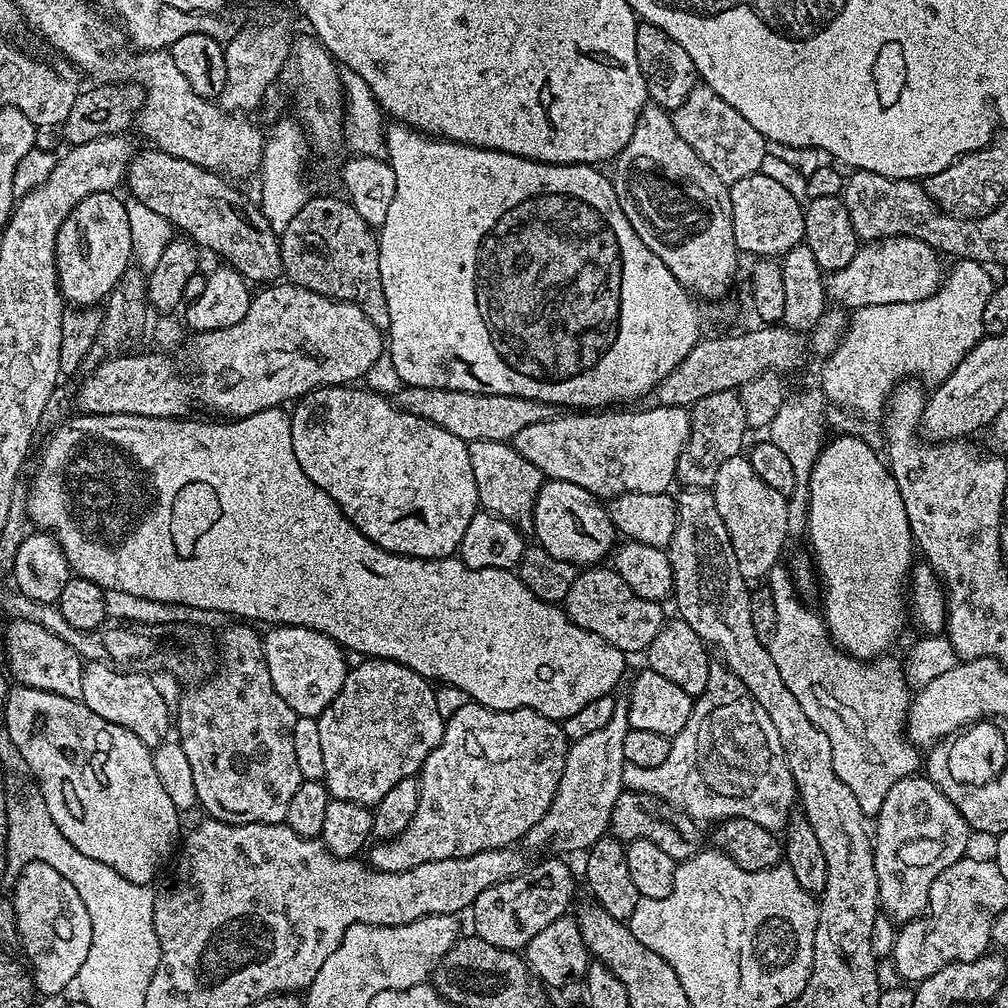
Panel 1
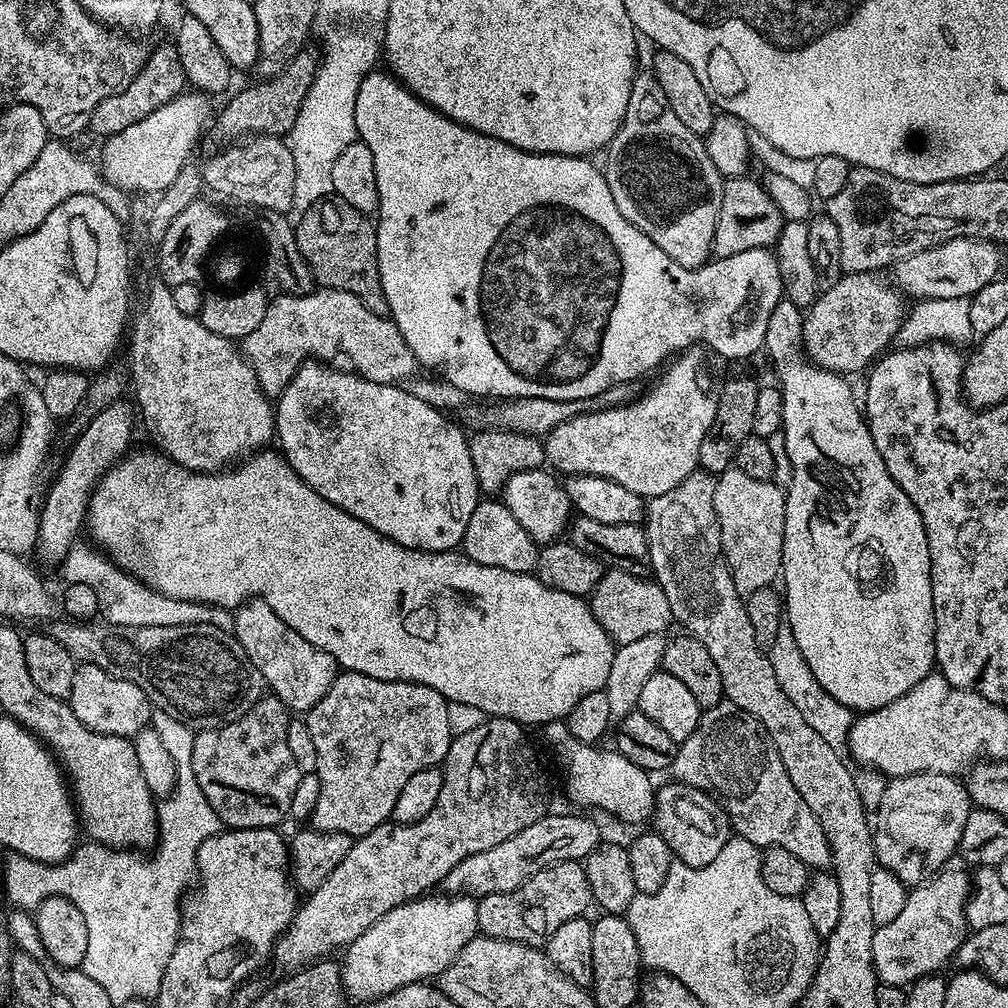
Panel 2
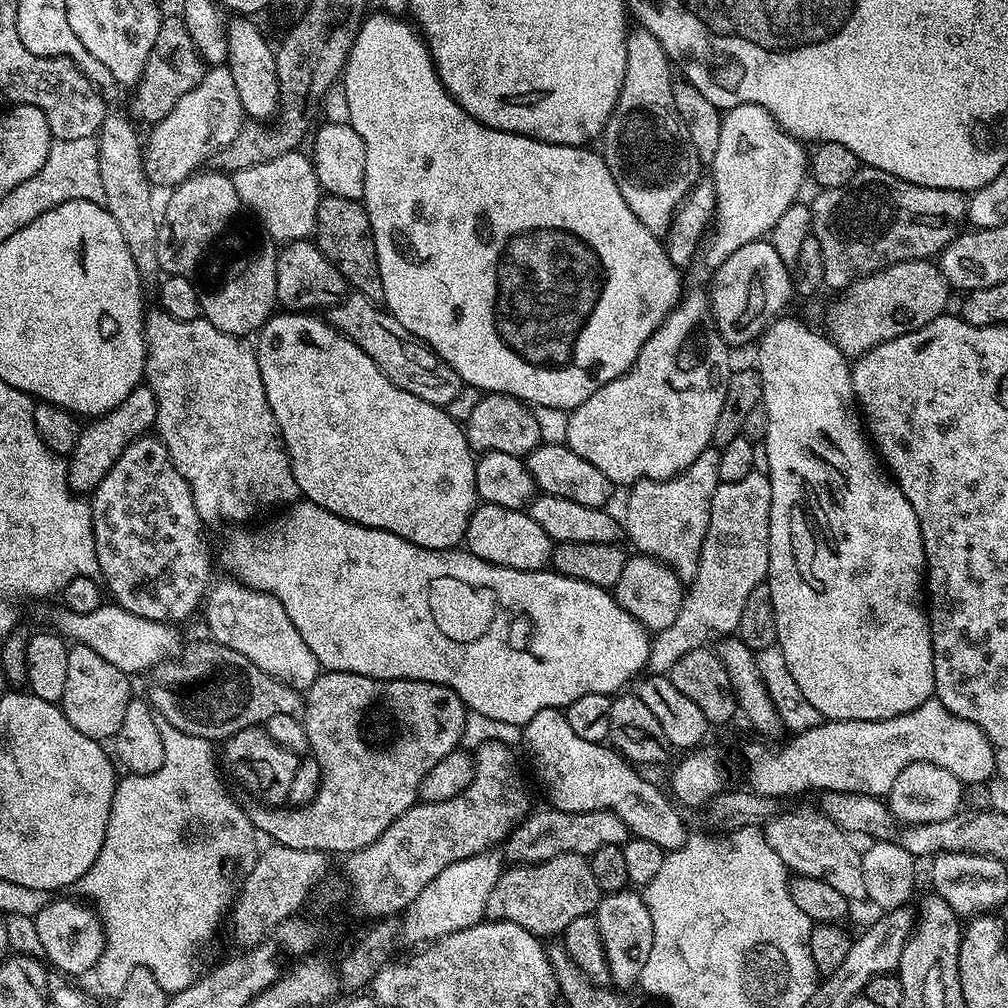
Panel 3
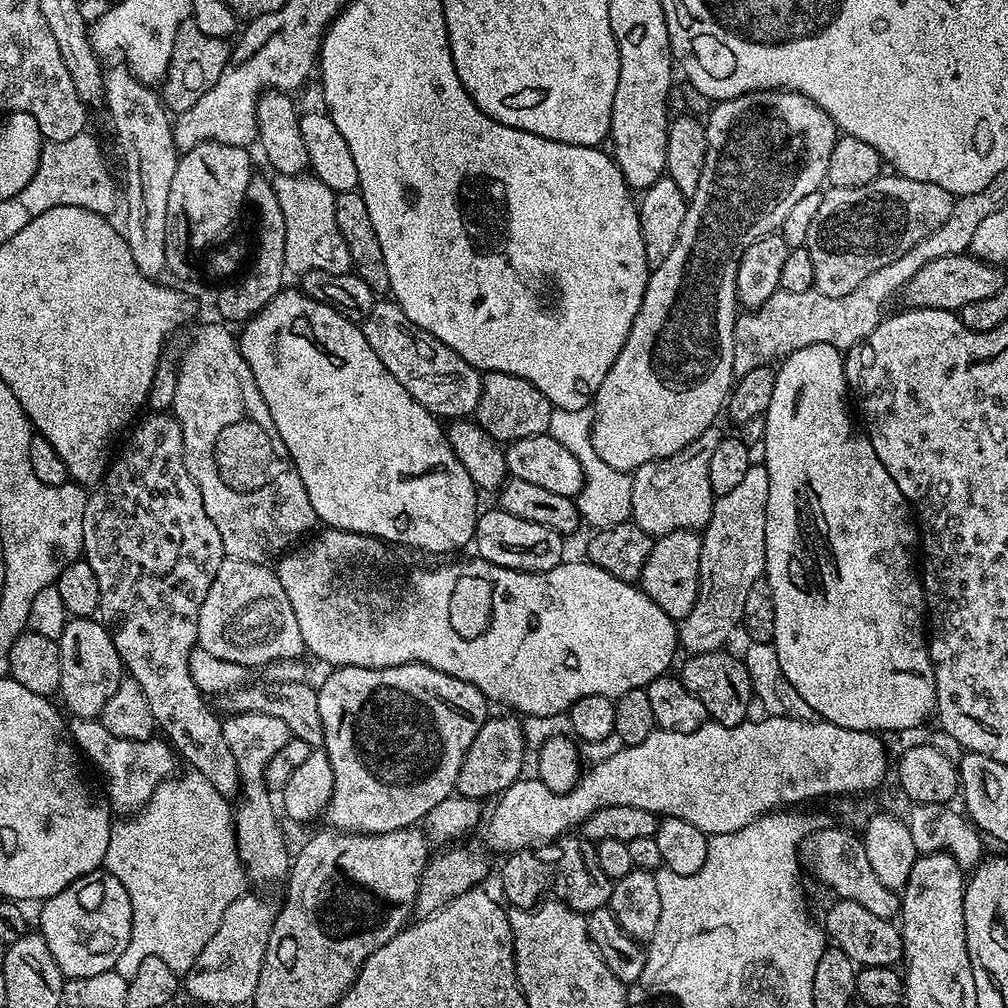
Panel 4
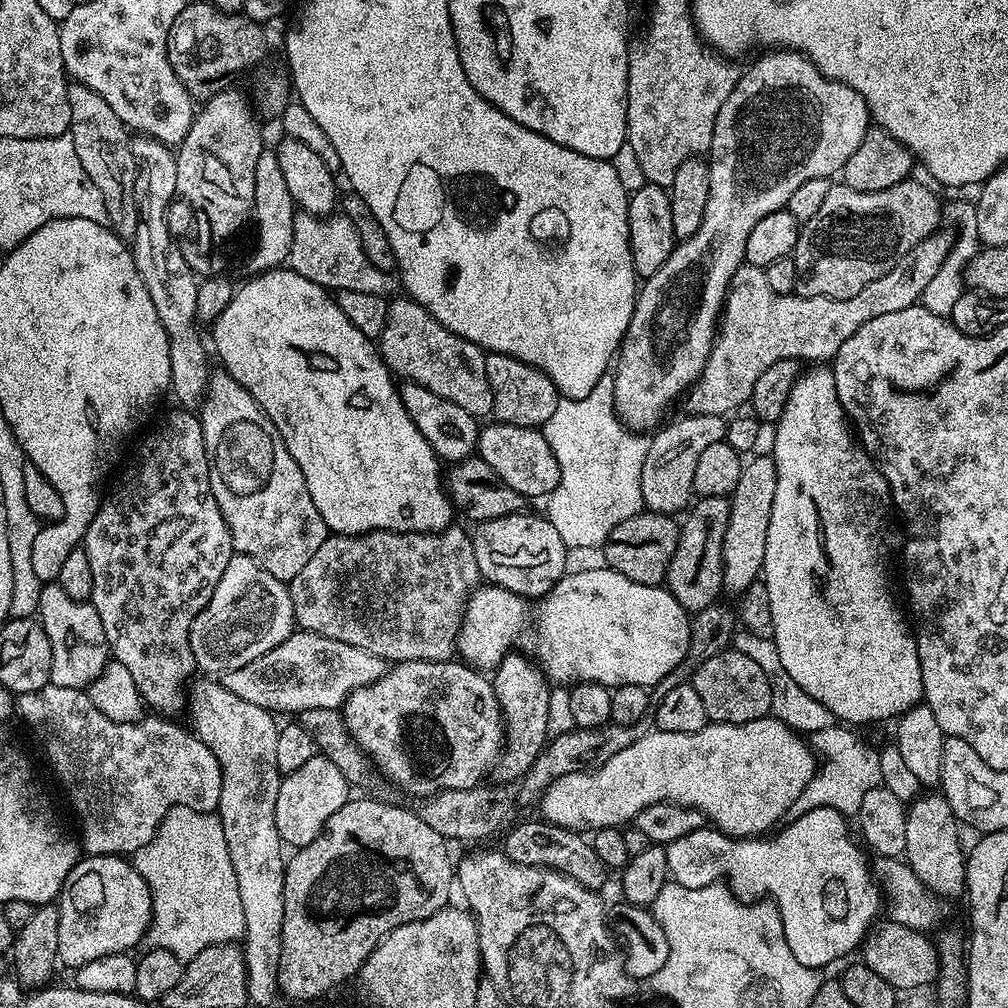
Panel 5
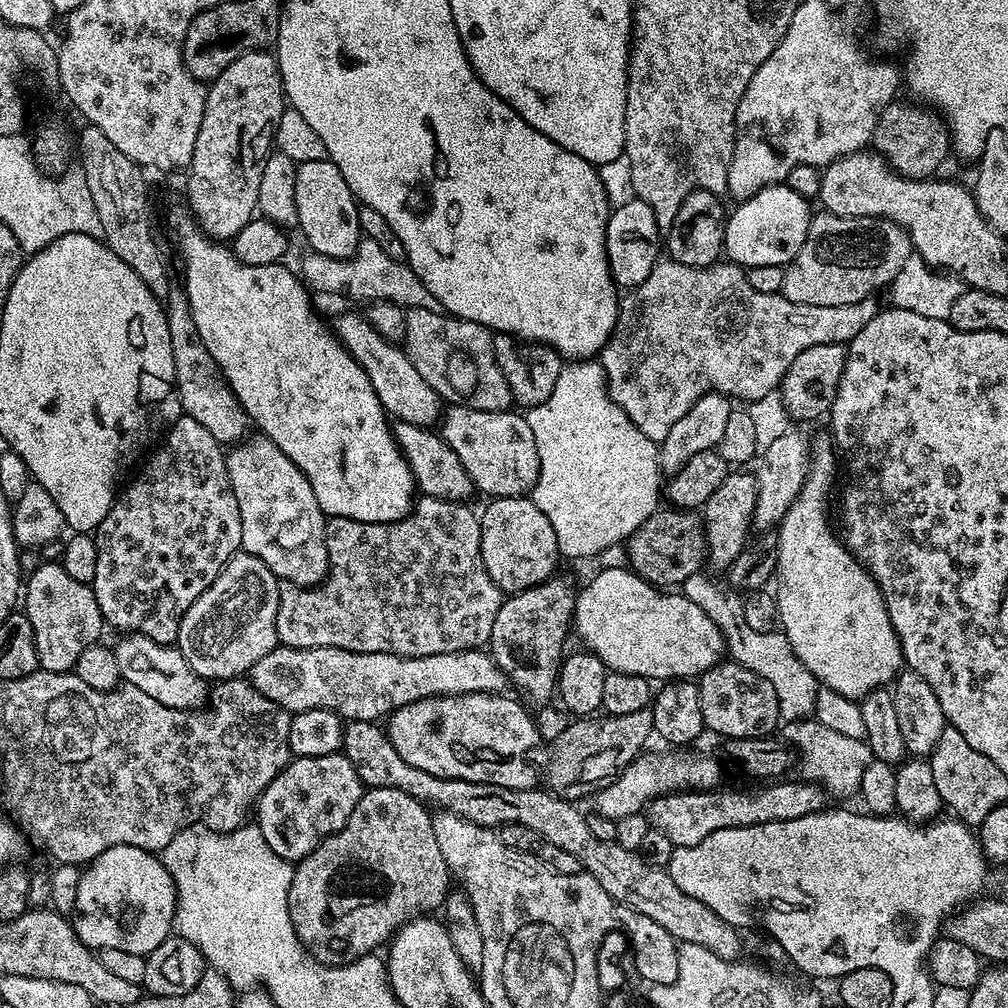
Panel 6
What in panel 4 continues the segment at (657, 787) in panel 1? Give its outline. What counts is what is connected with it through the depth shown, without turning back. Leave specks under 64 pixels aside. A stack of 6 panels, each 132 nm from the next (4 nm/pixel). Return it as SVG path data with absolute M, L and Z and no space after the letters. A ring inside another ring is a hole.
M817 827L811 834L801 841L798 847L798 856L804 864L825 884L833 888L841 900L858 902L858 906L870 910L870 914L878 914L878 918L892 920L899 913L900 897L897 889L882 886L870 870L870 862L866 858L866 846L863 839L855 831L847 827L820 828Z

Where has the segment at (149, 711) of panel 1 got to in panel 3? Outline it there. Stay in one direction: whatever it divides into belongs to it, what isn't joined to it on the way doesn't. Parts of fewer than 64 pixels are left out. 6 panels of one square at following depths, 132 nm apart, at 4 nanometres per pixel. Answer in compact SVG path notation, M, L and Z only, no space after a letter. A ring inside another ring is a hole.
M73 643L68 649L68 667L66 673L66 694L62 694L59 705L64 709L66 718L74 730L82 730L90 738L101 742L115 737L118 726L122 726L122 717L126 706L134 698L129 673L110 666L102 654L96 654L90 646Z

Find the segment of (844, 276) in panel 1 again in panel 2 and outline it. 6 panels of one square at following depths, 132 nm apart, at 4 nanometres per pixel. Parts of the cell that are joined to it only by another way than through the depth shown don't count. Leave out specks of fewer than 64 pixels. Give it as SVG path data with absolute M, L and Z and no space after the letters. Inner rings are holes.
M954 238L920 252L910 254L910 258L897 260L894 265L894 283L905 297L921 300L937 300L938 298L971 298L986 282L997 279L1000 272L1001 245L990 240L967 240Z

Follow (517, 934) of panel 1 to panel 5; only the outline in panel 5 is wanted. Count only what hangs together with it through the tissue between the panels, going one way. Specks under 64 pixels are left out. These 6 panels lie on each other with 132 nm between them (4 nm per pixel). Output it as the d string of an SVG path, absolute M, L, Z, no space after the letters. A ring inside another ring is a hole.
M540 818L535 819L528 820L525 824L513 823L507 829L508 837L505 838L504 845L502 845L504 855L519 864L535 868L549 868L560 872L563 876L570 877L571 880L586 888L600 890L600 887L607 882L610 870L602 862L602 858L598 858L598 854L594 854L591 843L585 837L583 840L580 837L583 835L579 831L559 828L557 824L549 824Z

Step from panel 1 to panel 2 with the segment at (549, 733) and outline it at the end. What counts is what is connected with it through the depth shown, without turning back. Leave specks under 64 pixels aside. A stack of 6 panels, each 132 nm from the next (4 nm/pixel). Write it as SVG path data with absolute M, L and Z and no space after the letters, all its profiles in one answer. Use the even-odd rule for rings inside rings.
M505 716L486 718L474 730L461 736L453 736L448 753L444 755L442 794L434 802L434 810L426 818L418 818L413 824L385 822L379 824L370 834L353 839L350 854L334 866L334 874L322 882L312 892L307 893L308 900L299 905L292 919L292 924L277 938L272 948L271 967L276 967L280 974L291 974L303 971L308 965L331 957L332 951L343 950L354 942L382 914L394 910L399 904L406 904L417 899L439 885L470 854L482 854L506 838L514 838L518 830L534 826L543 816L549 815L548 780L544 777L544 768L536 757L536 752L524 741L525 725Z

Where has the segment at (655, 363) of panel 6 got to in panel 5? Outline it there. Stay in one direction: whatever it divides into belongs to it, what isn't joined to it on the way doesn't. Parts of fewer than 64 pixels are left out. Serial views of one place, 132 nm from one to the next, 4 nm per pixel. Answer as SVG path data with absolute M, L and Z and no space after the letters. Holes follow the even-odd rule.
M937 230L922 238L914 250L907 252L896 263L894 270L886 270L882 278L874 278L874 282L862 286L854 298L845 300L825 296L774 294L774 290L766 286L763 267L747 262L741 264L728 283L724 311L720 313L710 358L700 377L683 397L683 411L694 416L710 414L727 417L751 401L754 382L758 382L762 370L774 366L774 362L831 361L838 354L842 342L866 326L866 322L882 318L882 314L894 314L894 310L917 307L926 286L952 250L953 233L944 231Z

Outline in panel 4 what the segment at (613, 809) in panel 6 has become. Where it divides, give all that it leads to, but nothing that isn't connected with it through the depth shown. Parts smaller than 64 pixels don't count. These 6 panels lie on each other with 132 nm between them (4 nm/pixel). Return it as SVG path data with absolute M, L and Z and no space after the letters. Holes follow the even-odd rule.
M765 715L764 720L749 719L743 724L727 728L715 722L704 724L698 730L694 730L690 734L674 734L673 732L665 732L657 730L650 734L650 738L646 738L646 742L638 742L637 744L629 744L625 746L620 753L615 754L612 758L607 758L604 762L598 762L591 765L577 780L576 785L568 792L555 792L550 790L548 786L538 778L521 778L515 780L514 783L504 792L500 793L496 804L492 808L492 817L488 820L488 840L486 844L493 853L504 852L503 854L511 854L513 852L523 852L525 850L539 849L539 844L548 846L557 838L563 837L567 828L583 825L584 819L590 814L594 814L594 810L602 810L606 806L638 806L638 810L646 810L647 812L655 812L659 817L673 816L674 818L682 818L682 822L690 822L690 826L698 826L698 830L702 830L704 835L711 838L718 834L728 834L734 830L742 830L742 826L750 826L759 816L766 816L775 813L777 810L783 809L785 806L800 806L803 800L816 800L819 796L836 796L839 792L852 792L848 794L860 794L856 792L868 792L871 788L876 788L884 780L884 775L889 775L890 764L888 768L888 756L884 753L884 744L879 735L874 732L859 732L858 730L846 730L842 726L834 726L826 723L825 720L813 718L810 720L795 720L794 718L782 718L781 716Z

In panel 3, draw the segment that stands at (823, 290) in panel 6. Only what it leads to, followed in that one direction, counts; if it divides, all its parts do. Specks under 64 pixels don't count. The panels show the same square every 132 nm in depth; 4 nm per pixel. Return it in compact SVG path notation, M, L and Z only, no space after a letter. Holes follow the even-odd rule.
M867 166L861 167L846 186L825 188L815 194L817 196L810 200L811 235L816 236L818 246L822 246L824 288L828 290L843 290L860 277L880 272L886 266L903 260L926 260L935 257L944 251L948 241L956 237L956 223L963 221L968 211L965 193L949 188L918 186L914 182L894 178L882 170Z

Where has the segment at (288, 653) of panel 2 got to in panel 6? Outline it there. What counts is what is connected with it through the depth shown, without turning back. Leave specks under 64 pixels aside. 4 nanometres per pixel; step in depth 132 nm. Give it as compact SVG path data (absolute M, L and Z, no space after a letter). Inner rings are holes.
M239 551L230 558L230 562L214 578L214 582L186 610L180 623L176 644L180 653L190 662L190 666L205 680L219 682L245 675L270 650L278 647L275 623L278 619L279 586L276 575L258 557L246 551Z

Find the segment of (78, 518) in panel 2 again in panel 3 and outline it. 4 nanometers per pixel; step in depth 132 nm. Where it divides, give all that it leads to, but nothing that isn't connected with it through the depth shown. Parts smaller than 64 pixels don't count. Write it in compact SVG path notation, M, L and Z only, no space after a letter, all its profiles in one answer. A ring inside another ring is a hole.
M146 384L135 387L123 402L104 416L91 419L80 432L75 448L68 456L68 484L78 494L95 491L98 482L109 472L119 454L137 437L145 435L155 427L157 400Z

